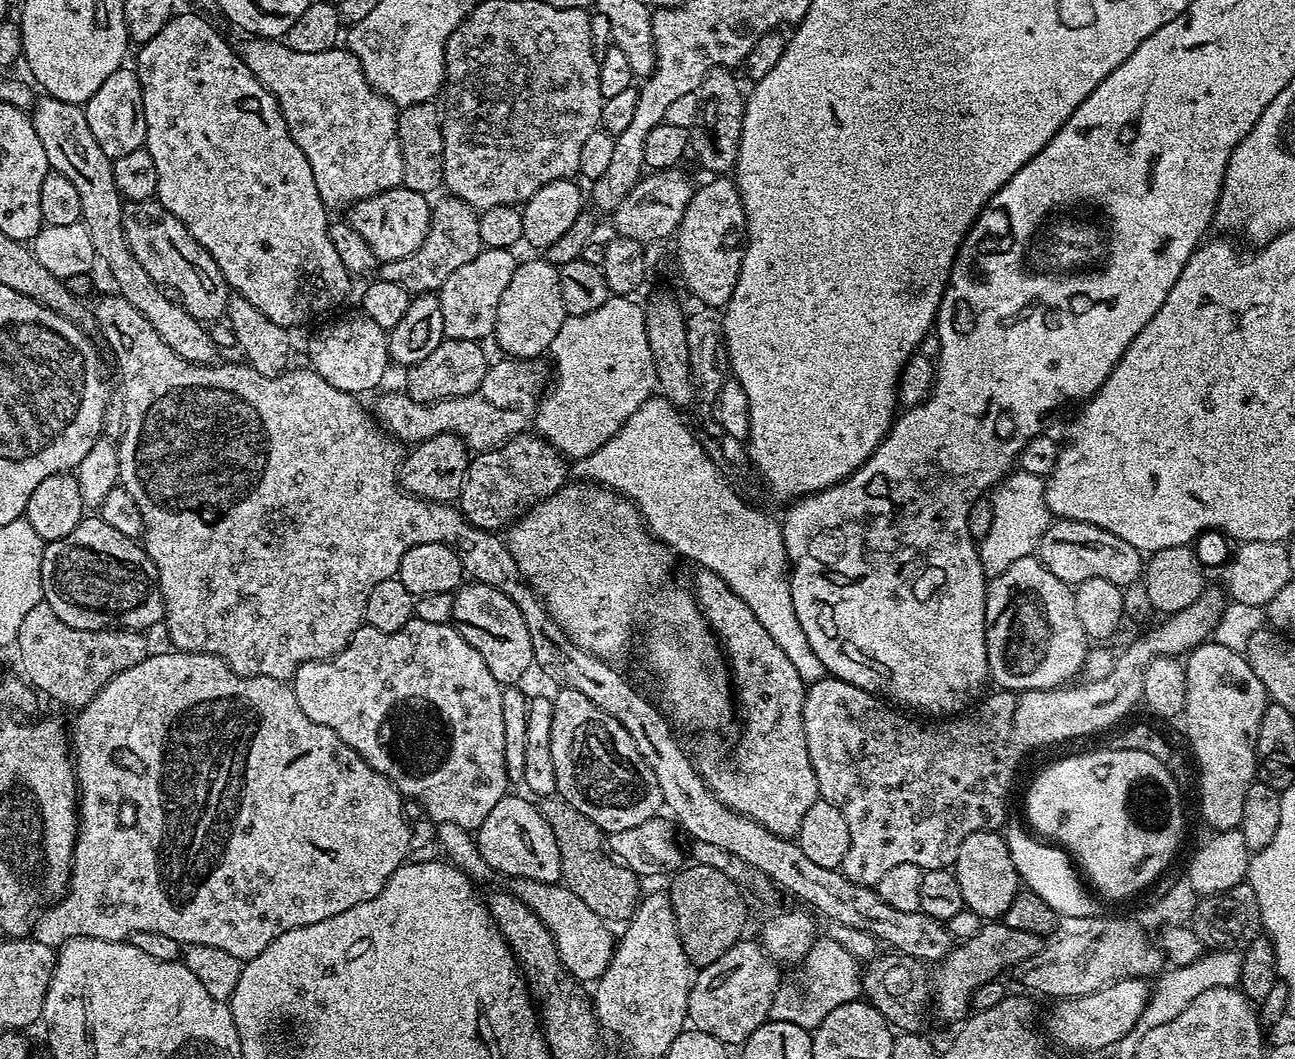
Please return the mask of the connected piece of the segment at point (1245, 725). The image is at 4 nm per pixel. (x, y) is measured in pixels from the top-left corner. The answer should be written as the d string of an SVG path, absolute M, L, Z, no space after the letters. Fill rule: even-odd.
M1205 642L1187 653L1183 661L1186 670L1186 706L1182 723L1188 731L1188 744L1200 767L1200 812L1216 832L1239 829L1246 790L1256 780L1256 739L1262 726L1262 714L1269 706L1268 691L1258 682L1258 674L1250 670L1247 655L1227 649L1215 642Z

